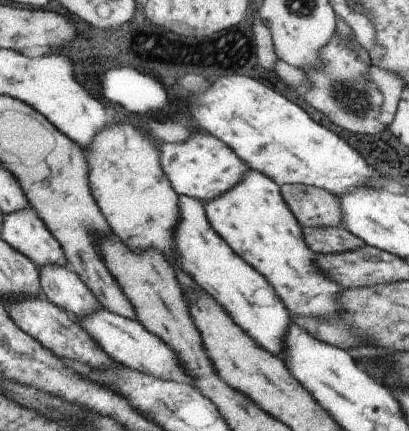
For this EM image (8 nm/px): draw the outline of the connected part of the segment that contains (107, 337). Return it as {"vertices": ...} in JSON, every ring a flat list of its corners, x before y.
{"vertices":[[103,307,103,310,97,310,89,316,83,316,78,319,81,326,85,328,87,334,93,336,93,340,97,340,97,344,101,344,101,348,117,362,121,362,125,367,139,370,161,378,161,380,173,380,173,382,182,382,183,384,191,384,193,388,198,388,193,382,191,376,187,376,185,368,181,366,181,358,177,356,177,352,159,336,155,336,153,332,149,332,141,321,133,318,125,318,124,316,115,314]]}

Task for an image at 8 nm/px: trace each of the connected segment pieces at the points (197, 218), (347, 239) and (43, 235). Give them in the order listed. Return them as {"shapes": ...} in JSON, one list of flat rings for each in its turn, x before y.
{"shapes":[[[180,194,181,224,175,234,175,252,177,258,181,258,179,266,185,268,185,272,193,272,193,276,205,284,205,290,233,316,237,324,241,324,241,328,245,328,245,332,249,332,249,336,253,336,253,340,257,340,257,344,261,344,261,348,285,358,287,334,294,322,287,306,269,279,253,265,247,264,213,228,205,205,205,201]],[[304,227,305,244,315,253,339,254,365,246,343,227]],[[33,206,7,214,1,235,7,244,29,258,38,269,47,264,70,264,63,246]]]}

